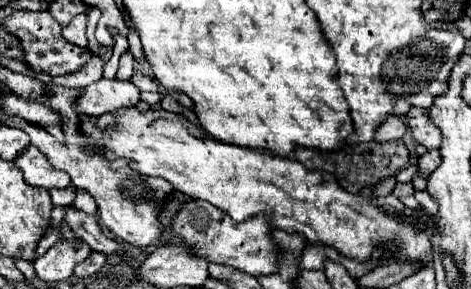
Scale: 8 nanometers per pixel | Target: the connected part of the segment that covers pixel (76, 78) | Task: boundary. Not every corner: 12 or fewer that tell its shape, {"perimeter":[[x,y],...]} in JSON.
{"perimeter":[[93,56],[81,70],[57,76],[63,86],[83,86],[101,80],[105,62]]}

